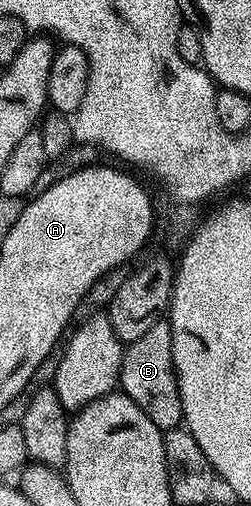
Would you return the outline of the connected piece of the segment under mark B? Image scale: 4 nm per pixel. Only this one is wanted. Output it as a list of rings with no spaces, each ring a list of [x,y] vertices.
[[[163,318],[158,324],[151,326],[151,330],[147,330],[147,334],[143,334],[143,338],[135,338],[135,342],[124,345],[121,353],[119,388],[120,391],[131,398],[131,402],[135,402],[135,406],[139,406],[139,410],[143,410],[143,414],[147,414],[147,418],[151,418],[151,422],[155,422],[157,428],[168,430],[182,427],[181,399],[179,398],[179,386],[177,385],[177,372],[173,369],[168,319]]]

